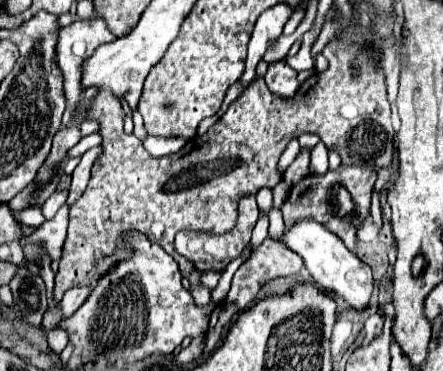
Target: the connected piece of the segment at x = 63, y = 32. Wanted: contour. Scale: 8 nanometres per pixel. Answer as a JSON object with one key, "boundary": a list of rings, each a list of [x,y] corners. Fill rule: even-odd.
{"boundary":[[[101,16],[77,20],[71,26],[59,30],[57,60],[65,76],[67,110],[71,114],[75,112],[81,96],[81,64],[95,52],[95,48],[113,40],[115,34],[111,34]]]}

